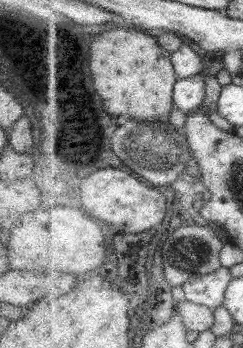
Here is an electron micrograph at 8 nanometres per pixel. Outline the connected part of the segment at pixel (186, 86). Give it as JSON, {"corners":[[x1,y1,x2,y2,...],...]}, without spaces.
{"corners":[[204,73,187,79,179,79,174,89,174,102,185,113,193,113,203,108,206,100,206,78]]}

